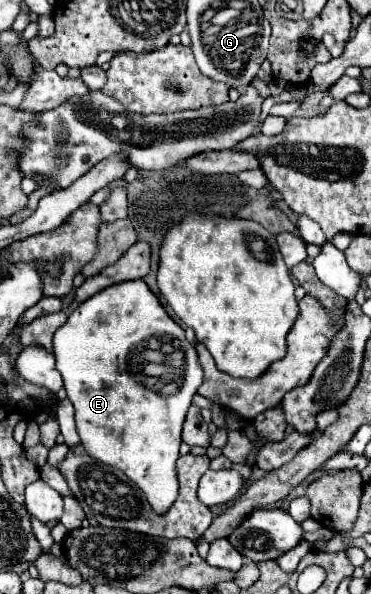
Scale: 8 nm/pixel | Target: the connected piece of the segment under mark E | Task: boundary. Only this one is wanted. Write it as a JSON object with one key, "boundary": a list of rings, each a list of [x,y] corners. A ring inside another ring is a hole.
{"boundary":[[[132,280],[114,284],[112,288],[106,288],[82,302],[68,316],[68,322],[56,332],[54,356],[56,368],[64,378],[68,400],[76,408],[76,426],[88,456],[124,472],[144,492],[156,514],[168,512],[178,496],[176,460],[180,458],[182,424],[192,404],[192,396],[202,384],[202,366],[198,362],[196,350],[186,342],[184,330],[168,316],[144,280]],[[148,350],[158,350],[164,356],[164,362],[158,366],[152,362],[140,366],[142,370],[138,378],[132,372],[132,364],[138,366],[144,352]]]}

